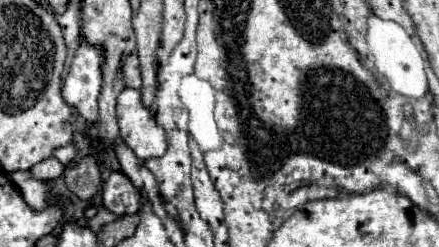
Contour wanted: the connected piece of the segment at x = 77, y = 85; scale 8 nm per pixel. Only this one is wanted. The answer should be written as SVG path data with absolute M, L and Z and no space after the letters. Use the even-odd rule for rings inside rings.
M85 39L79 41L75 59L69 67L69 75L63 83L61 95L87 121L97 121L97 97L101 91L101 65L105 51L99 45L91 45Z

